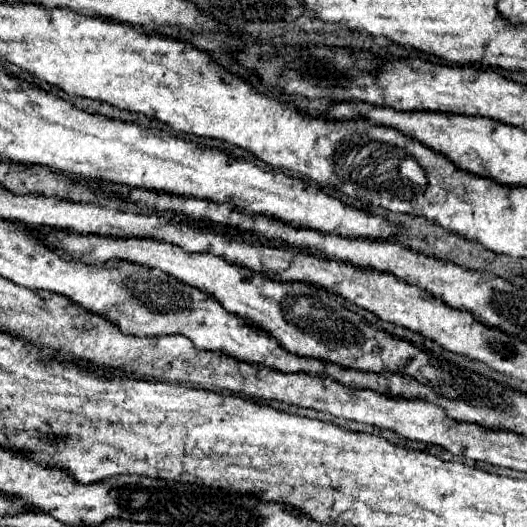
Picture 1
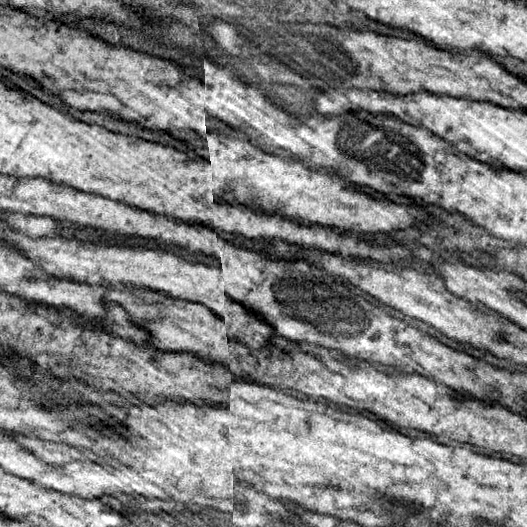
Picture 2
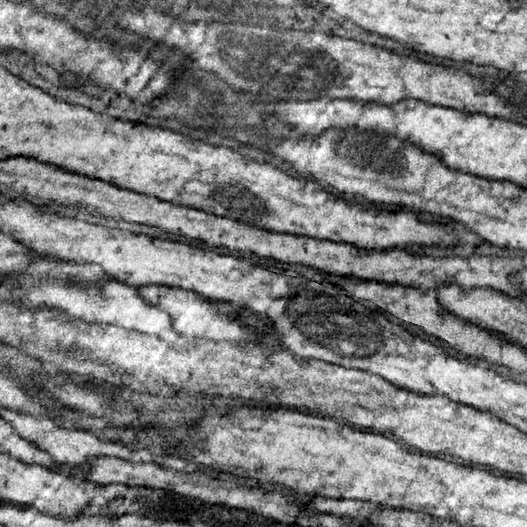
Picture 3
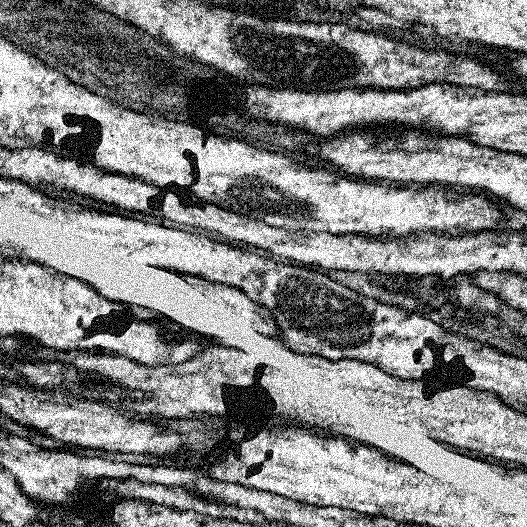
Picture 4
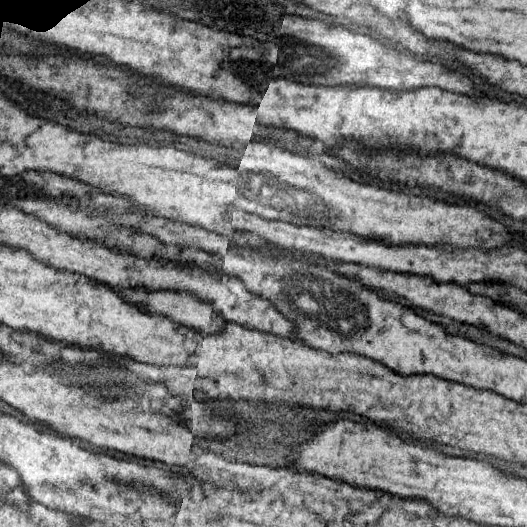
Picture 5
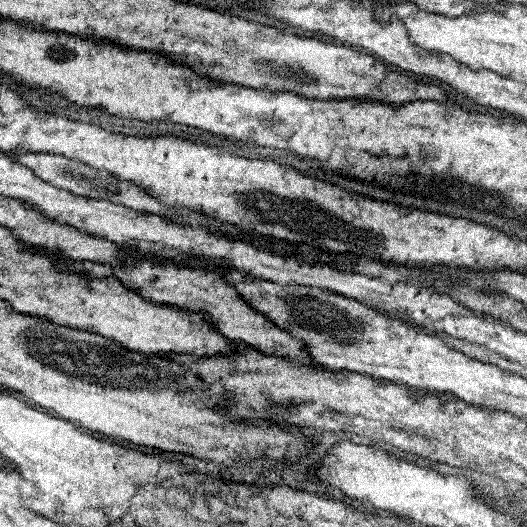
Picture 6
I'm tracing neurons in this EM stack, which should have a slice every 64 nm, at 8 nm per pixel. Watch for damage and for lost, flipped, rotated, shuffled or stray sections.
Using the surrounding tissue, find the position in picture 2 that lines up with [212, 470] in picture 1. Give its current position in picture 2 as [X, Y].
[214, 485]

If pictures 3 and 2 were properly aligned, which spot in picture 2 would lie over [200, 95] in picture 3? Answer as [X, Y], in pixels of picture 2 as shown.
[211, 84]

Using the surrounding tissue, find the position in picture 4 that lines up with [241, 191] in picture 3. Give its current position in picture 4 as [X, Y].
[258, 187]

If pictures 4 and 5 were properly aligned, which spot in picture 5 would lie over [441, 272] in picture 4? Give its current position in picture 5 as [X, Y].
[433, 278]

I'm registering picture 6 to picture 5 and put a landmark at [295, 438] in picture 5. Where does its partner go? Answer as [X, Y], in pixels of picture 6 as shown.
[292, 453]

